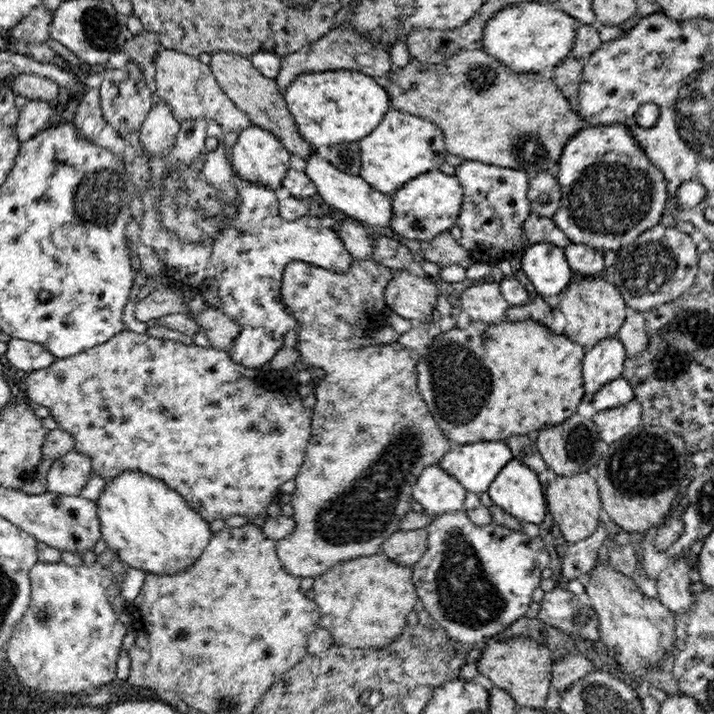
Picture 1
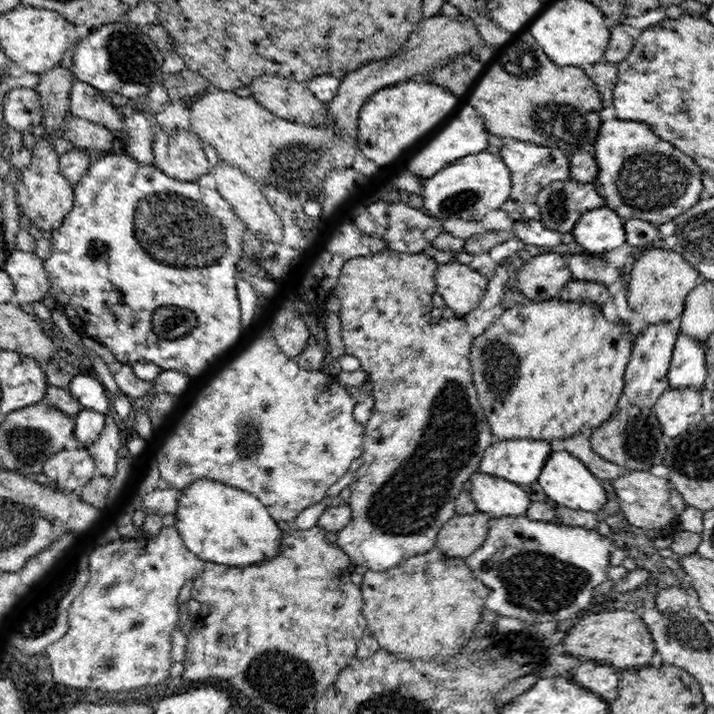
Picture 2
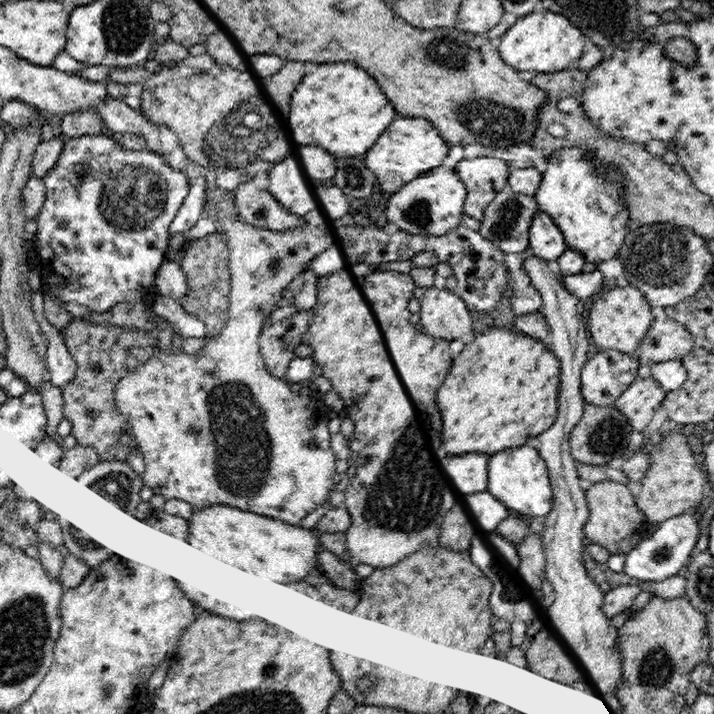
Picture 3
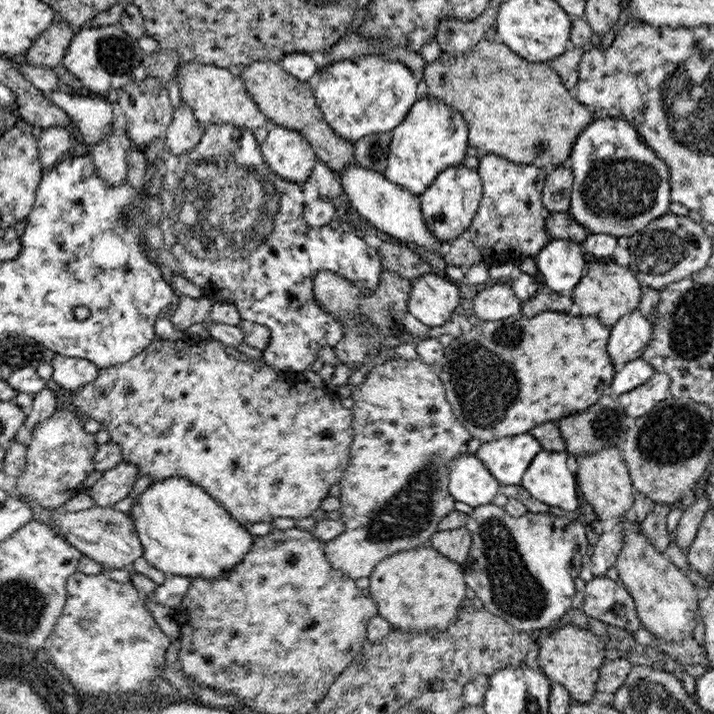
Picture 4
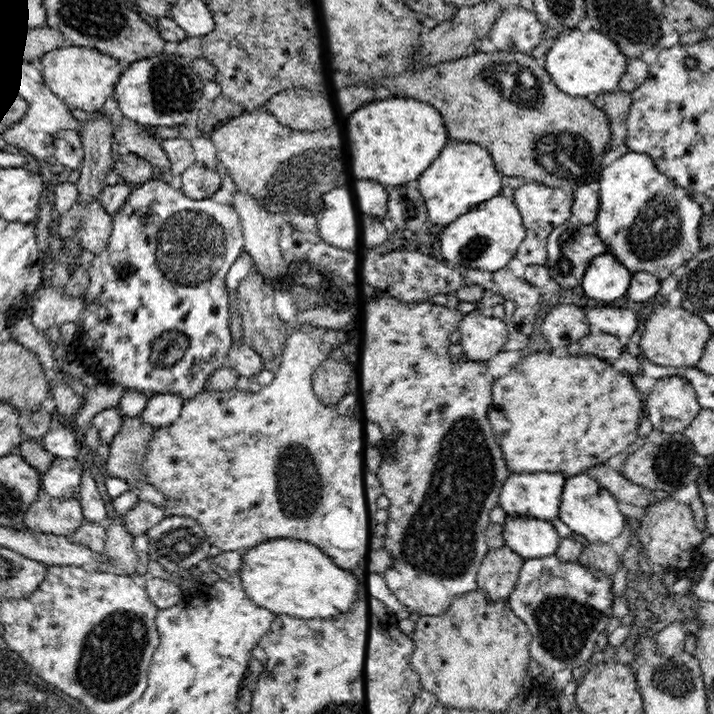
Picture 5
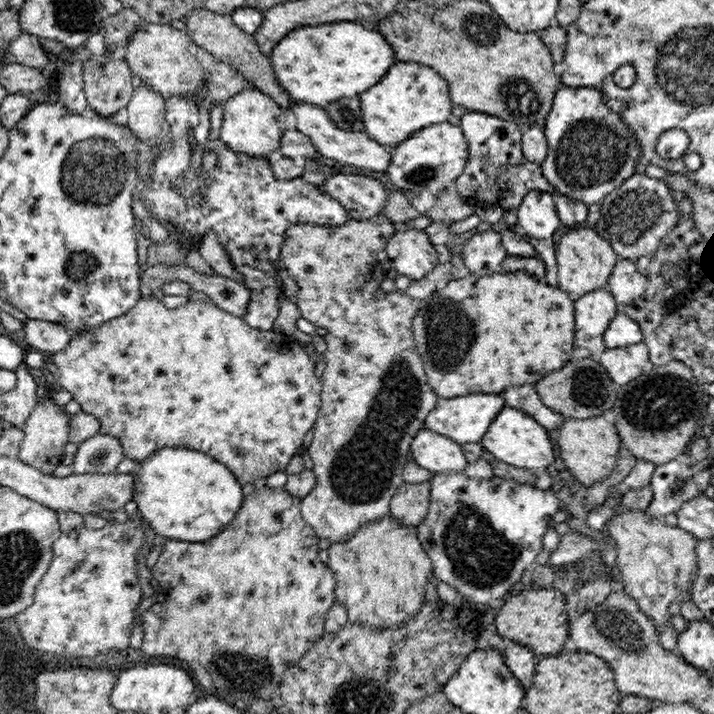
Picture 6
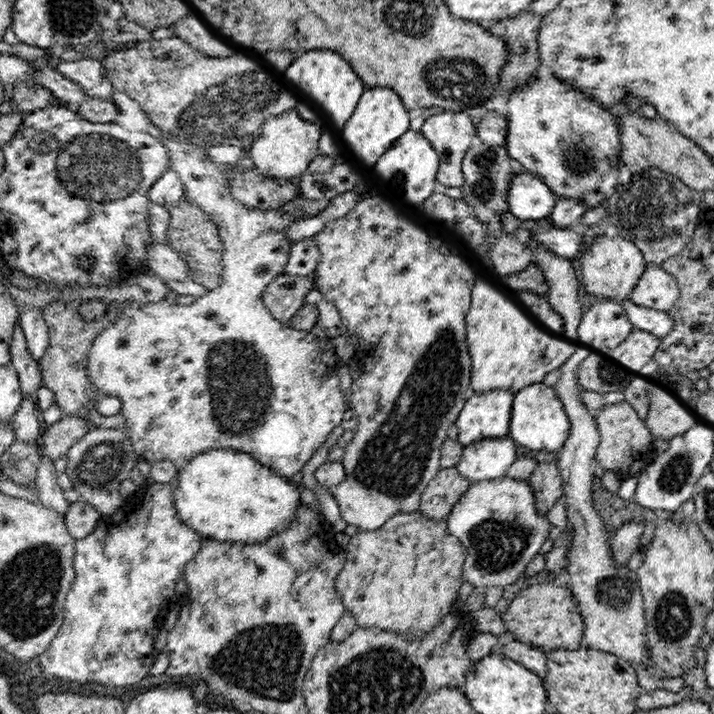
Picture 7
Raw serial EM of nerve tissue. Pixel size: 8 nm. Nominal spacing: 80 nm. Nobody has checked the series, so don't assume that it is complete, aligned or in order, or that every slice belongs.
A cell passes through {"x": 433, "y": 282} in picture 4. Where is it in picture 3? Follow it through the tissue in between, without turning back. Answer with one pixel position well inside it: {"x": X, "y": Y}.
{"x": 444, "y": 314}

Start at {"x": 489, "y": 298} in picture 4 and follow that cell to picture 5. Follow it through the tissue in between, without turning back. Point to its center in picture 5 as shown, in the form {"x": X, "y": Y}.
{"x": 565, "y": 324}

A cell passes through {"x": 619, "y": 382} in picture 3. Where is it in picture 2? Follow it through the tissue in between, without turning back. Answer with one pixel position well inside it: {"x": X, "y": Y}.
{"x": 648, "y": 378}

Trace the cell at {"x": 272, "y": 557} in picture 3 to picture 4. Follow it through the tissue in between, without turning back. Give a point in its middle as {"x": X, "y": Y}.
{"x": 184, "y": 532}

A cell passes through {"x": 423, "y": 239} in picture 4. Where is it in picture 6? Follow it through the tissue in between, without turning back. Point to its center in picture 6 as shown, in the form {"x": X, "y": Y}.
{"x": 355, "y": 148}

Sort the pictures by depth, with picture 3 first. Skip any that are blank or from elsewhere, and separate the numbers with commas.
3, 7, 5, 2, 6, 1, 4

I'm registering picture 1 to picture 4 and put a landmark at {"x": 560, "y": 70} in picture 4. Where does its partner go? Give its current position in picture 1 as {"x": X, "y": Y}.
{"x": 559, "y": 75}

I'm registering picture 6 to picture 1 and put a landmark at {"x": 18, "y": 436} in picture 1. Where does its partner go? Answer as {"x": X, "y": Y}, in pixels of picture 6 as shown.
{"x": 51, "y": 422}

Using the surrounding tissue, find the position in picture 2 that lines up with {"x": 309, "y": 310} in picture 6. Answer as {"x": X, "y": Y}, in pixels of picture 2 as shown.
{"x": 362, "y": 346}

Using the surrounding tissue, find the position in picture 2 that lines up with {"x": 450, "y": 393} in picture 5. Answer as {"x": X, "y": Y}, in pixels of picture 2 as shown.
{"x": 439, "y": 355}

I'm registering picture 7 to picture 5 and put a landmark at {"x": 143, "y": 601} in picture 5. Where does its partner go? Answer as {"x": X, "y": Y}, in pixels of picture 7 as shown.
{"x": 63, "y": 530}

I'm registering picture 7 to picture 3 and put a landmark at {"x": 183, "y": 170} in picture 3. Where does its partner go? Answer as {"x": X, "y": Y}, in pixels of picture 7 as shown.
{"x": 151, "y": 145}

